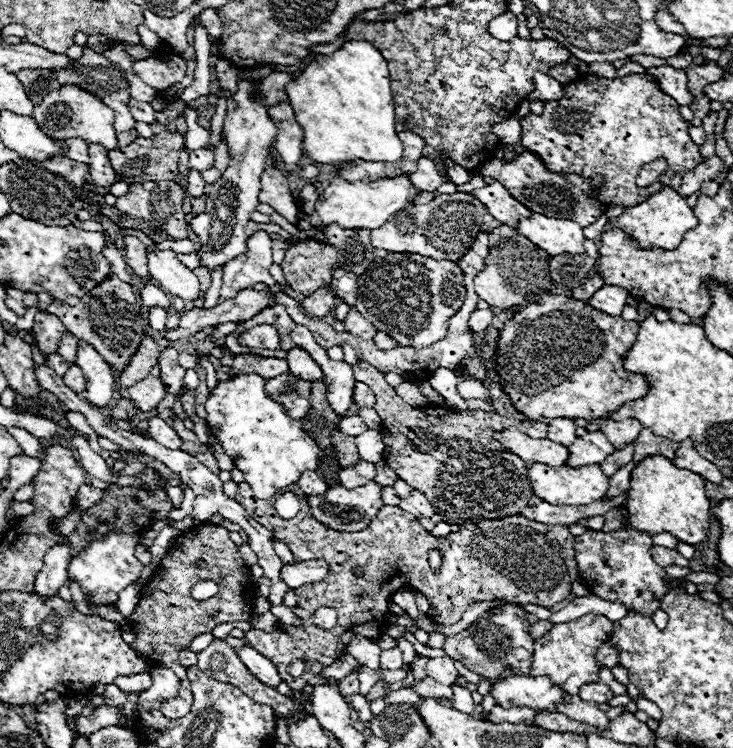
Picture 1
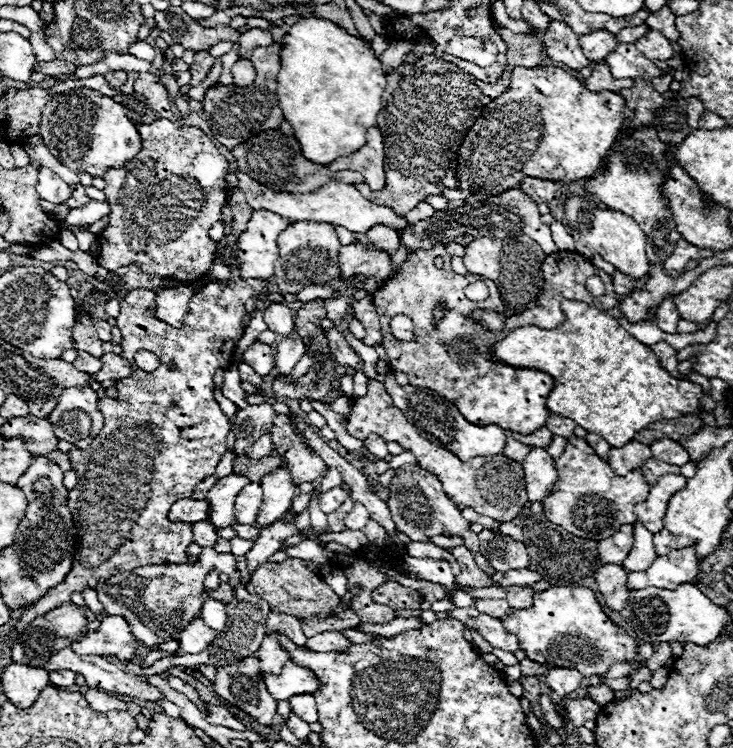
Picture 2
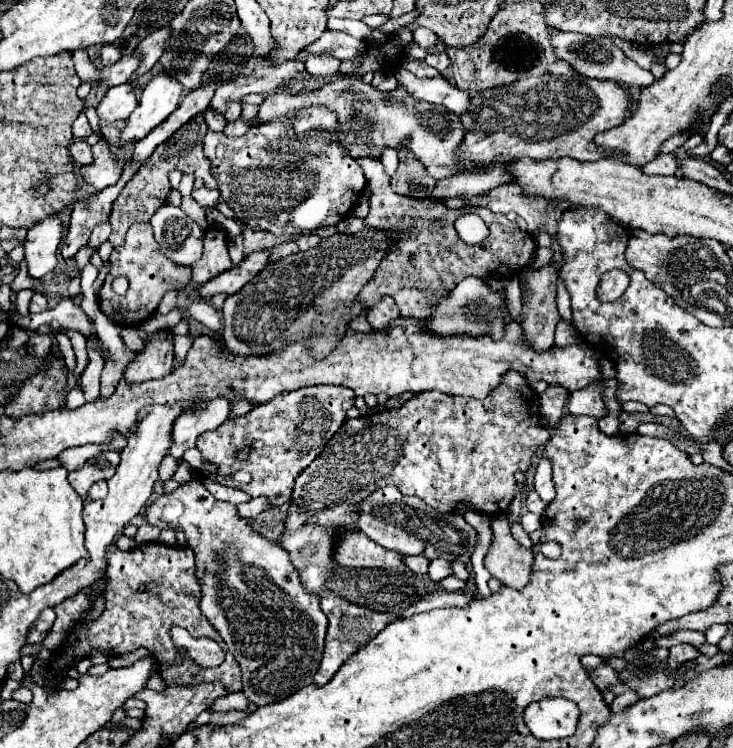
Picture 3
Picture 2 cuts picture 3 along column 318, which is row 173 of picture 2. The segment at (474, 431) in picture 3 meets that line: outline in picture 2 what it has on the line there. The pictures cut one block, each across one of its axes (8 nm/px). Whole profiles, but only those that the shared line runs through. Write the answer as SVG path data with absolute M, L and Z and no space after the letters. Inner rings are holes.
M516 66L512 68L508 90L484 106L484 110L472 124L472 130L464 134L464 142L456 150L456 180L460 180L460 190L492 196L508 188L518 188L524 176L554 182L590 178L598 170L602 158L620 132L624 108L626 100L620 94L590 92L562 68Z

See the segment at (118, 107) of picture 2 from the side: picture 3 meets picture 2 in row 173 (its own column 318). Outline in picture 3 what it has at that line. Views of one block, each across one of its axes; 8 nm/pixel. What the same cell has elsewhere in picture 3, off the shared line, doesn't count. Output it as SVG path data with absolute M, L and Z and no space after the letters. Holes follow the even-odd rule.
M308 70L298 72L296 78L292 78L288 84L280 86L272 94L268 94L266 100L262 104L258 104L256 120L272 122L276 118L290 118L294 112L298 112L302 108L326 106L330 112L336 114L340 144L344 146L348 156L352 156L354 160L362 158L362 156L372 156L372 154L376 154L376 158L380 158L386 148L396 148L396 150L406 148L422 162L422 166L434 180L444 180L444 178L456 176L462 170L466 170L466 172L480 170L480 166L472 164L472 160L458 158L458 148L464 140L464 128L462 128L460 116L456 116L454 112L448 112L448 108L430 104L424 100L416 100L412 94L404 92L406 88L402 84L398 84L390 92L382 92L382 90L374 88L372 84L366 84L360 76L336 74L336 76L332 76L334 78L332 82L328 82L316 90L304 90L304 92L296 92L296 94L292 94L288 90L290 86L304 82L310 76L312 74Z

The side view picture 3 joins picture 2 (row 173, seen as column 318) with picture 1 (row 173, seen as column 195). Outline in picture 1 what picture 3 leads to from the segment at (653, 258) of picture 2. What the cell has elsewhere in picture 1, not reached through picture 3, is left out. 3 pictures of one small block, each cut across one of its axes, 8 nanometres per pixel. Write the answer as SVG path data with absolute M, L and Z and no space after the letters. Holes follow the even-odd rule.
M526 152L520 154L514 162L502 162L502 160L492 158L484 166L480 166L480 174L492 176L494 180L498 180L504 188L510 190L510 194L518 202L524 202L530 210L534 210L538 214L548 214L552 218L572 218L572 220L580 222L582 228L594 224L604 208L598 200L586 196L586 192L590 190L588 180L584 180L576 174L570 174L570 176L552 174L542 162L538 162L532 154L526 154Z

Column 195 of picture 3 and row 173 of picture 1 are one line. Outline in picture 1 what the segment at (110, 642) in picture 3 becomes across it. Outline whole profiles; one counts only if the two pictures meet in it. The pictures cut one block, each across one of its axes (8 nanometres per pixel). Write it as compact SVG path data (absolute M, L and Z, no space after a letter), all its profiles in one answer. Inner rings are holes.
M578 74L576 80L564 86L564 98L560 102L544 102L544 112L540 116L530 112L526 118L520 120L522 146L536 152L550 172L578 174L582 178L590 178L594 190L598 190L596 200L602 204L634 206L664 188L666 184L678 190L684 172L696 168L700 162L704 162L704 158L698 146L688 136L688 122L680 116L676 100L668 98L668 94L660 92L658 88L660 86L648 74L628 74L614 80L594 74ZM656 158L666 158L668 170L652 186L638 188L634 182L638 170Z

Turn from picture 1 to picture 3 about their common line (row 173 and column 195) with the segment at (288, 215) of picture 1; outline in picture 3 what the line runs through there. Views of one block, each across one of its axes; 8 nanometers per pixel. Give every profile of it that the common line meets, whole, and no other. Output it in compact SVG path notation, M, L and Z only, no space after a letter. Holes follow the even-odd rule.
M210 226L204 236L202 260L192 266L192 280L200 286L230 268L232 268L232 262L228 256L226 232L220 230L218 226Z

